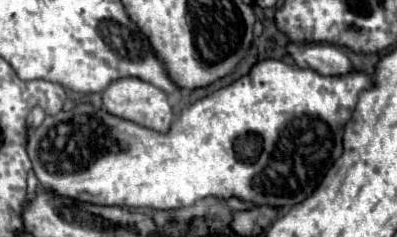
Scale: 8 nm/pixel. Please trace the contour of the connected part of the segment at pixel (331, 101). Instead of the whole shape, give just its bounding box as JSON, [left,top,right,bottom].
[27,59,373,209]

